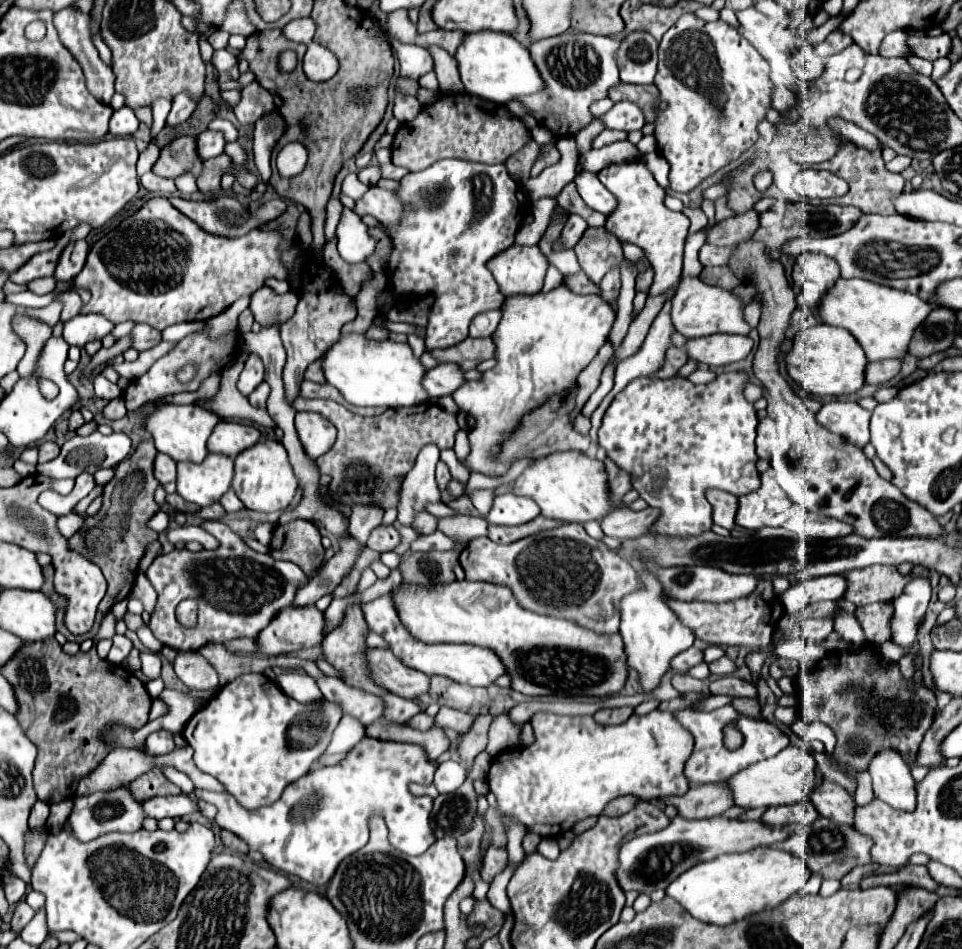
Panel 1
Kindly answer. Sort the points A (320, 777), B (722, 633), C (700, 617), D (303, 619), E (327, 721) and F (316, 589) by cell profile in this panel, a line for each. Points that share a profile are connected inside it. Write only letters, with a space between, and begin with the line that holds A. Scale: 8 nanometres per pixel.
A
B C
D
E
F

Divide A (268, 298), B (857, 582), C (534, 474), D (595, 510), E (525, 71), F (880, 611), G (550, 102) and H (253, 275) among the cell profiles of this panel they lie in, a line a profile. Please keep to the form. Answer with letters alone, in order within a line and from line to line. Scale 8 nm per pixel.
A
B
C D
E
F
G
H

